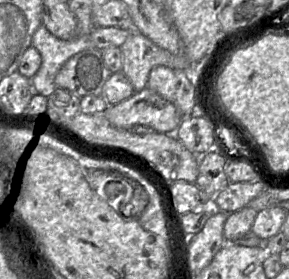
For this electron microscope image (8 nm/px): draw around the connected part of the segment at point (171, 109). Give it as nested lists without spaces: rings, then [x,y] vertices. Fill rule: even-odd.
[[[147,87],[119,104],[108,106],[103,114],[119,129],[144,125],[164,134],[174,134],[183,119],[173,103]]]

